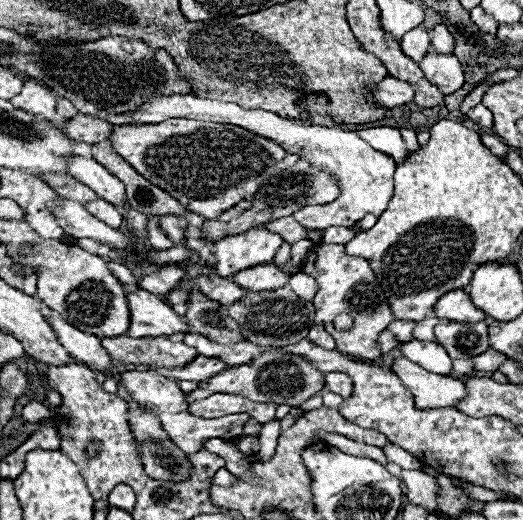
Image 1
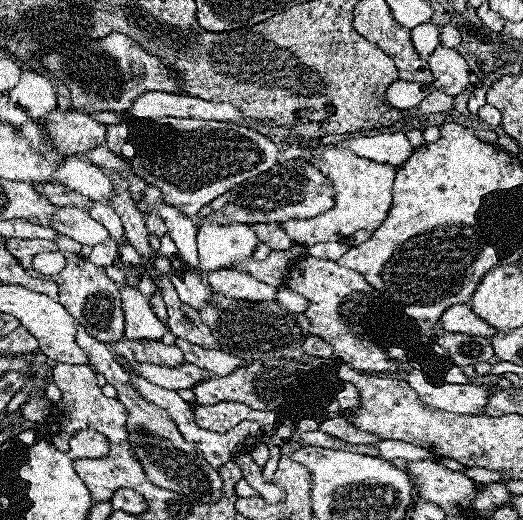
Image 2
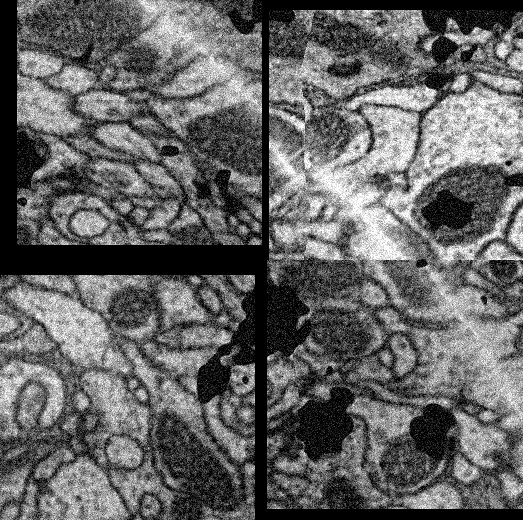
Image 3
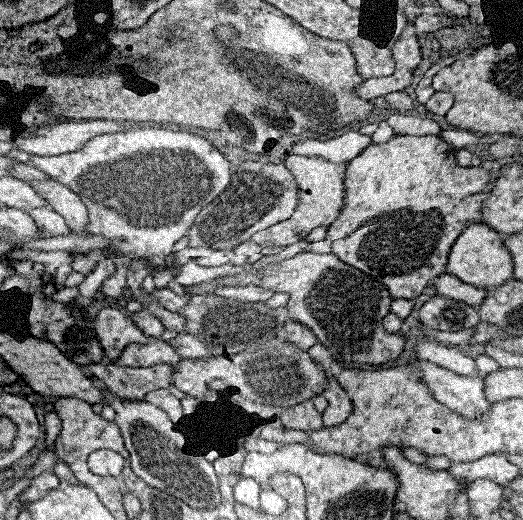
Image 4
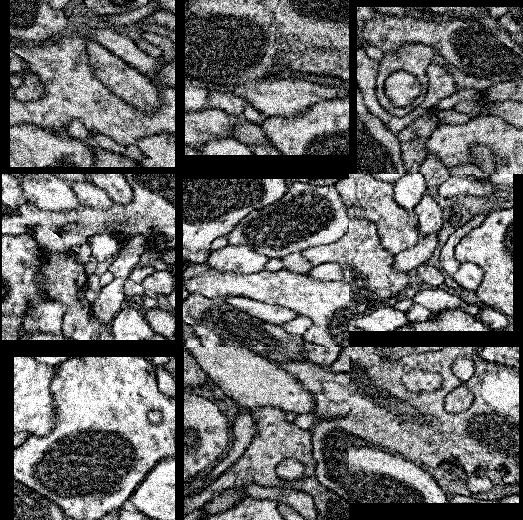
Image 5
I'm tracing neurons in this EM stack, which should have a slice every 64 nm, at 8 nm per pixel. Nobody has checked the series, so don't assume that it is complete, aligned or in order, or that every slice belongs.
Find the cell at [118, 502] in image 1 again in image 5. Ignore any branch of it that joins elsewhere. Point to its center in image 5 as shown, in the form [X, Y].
[303, 503]

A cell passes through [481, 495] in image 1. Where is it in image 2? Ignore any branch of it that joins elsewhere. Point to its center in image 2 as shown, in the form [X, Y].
[519, 488]

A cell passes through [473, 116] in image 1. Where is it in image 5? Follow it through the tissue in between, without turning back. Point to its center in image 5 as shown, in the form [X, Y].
[470, 276]

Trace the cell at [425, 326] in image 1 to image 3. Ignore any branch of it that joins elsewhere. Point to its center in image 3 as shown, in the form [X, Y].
[470, 276]

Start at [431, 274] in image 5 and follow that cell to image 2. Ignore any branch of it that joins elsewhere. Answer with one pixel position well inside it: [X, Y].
[439, 102]

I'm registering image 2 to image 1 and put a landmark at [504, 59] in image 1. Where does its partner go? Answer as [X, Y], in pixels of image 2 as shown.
[511, 61]

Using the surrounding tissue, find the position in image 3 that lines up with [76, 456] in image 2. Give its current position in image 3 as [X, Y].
[113, 468]

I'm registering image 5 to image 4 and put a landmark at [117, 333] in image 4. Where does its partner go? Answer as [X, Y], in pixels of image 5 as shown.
[134, 332]

